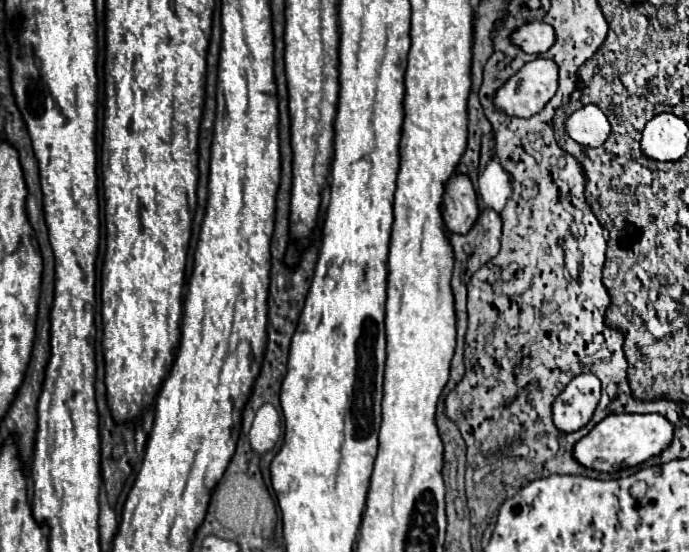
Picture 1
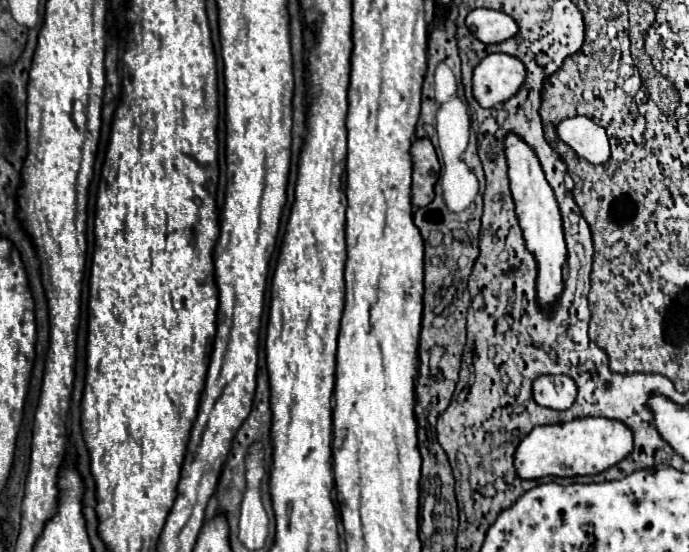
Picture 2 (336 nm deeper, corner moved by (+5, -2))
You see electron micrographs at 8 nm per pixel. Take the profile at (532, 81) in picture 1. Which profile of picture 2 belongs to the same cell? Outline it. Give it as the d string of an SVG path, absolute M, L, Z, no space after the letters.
M488 54L474 68L474 98L482 108L494 108L512 98L526 78L524 64L508 54Z

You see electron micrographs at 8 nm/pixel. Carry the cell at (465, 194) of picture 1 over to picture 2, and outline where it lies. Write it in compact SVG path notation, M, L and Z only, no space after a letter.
M428 138L412 142L412 204L426 206L434 198L434 184L440 176L440 162Z

